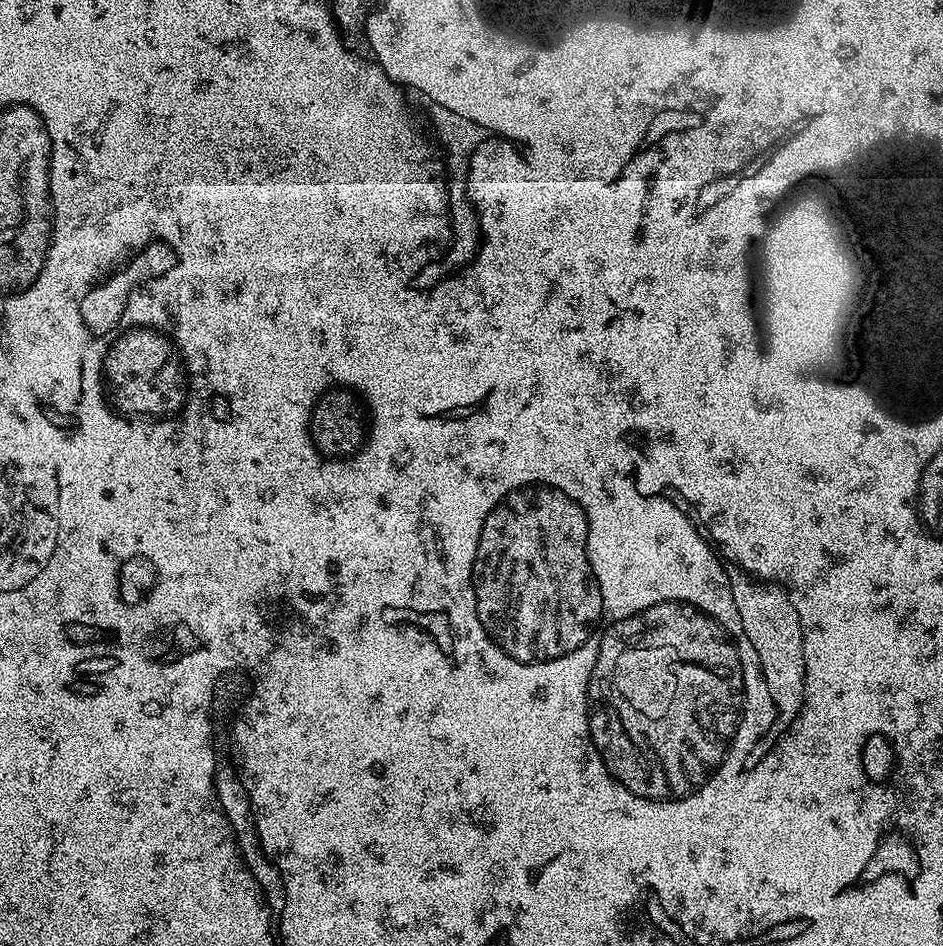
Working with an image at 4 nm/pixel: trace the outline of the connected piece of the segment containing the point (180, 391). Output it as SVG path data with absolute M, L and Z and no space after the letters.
M133 326L121 331L108 345L108 352L104 355L104 383L107 395L110 397L110 404L115 411L129 418L172 418L183 413L188 401L188 377L184 366L184 360L180 356L180 351L176 349L176 341L171 336L157 330L152 326Z

